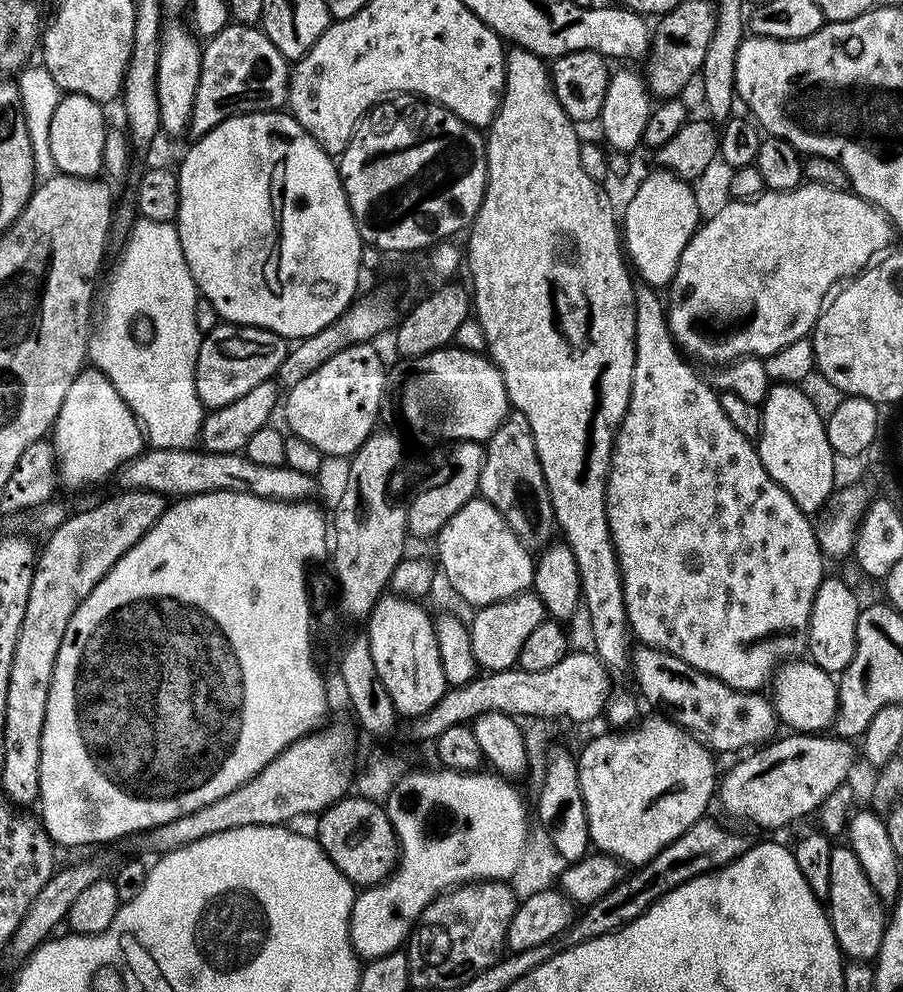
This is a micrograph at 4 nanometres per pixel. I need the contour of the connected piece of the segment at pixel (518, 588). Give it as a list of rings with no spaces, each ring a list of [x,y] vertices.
[[[489,500],[466,502],[434,537],[439,571],[448,584],[471,606],[493,604],[527,592],[532,587],[534,556],[518,542],[506,518]]]

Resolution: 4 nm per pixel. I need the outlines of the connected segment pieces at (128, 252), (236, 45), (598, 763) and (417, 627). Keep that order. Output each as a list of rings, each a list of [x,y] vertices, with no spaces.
[[[143,218],[137,219],[137,224],[128,232],[128,241],[124,244],[124,249],[120,252],[120,257],[116,260],[116,265],[112,268],[112,277],[108,280],[108,289],[104,292],[104,309],[99,309],[98,324],[100,320],[100,329],[95,329],[91,337],[88,354],[94,361],[95,367],[99,368],[106,378],[122,394],[122,402],[130,406],[132,413],[136,415],[136,421],[140,423],[147,443],[153,448],[192,448],[199,441],[200,427],[206,415],[206,409],[198,399],[198,386],[196,385],[196,363],[198,362],[198,350],[202,334],[198,330],[198,322],[194,322],[194,306],[198,299],[196,283],[190,274],[190,266],[186,266],[186,254],[182,254],[182,242],[176,229],[175,223],[167,224],[166,222],[150,222]]]
[[[229,22],[203,45],[202,74],[198,74],[198,94],[187,135],[202,137],[231,116],[283,109],[288,102],[289,75],[289,60],[270,42],[263,27]]]
[[[667,715],[648,716],[642,720],[633,723],[627,730],[608,730],[612,732],[594,737],[578,752],[576,761],[591,847],[615,856],[624,866],[650,862],[650,858],[670,846],[670,842],[686,834],[694,822],[705,819],[707,812],[704,811],[711,800],[713,803],[718,792],[717,757],[712,749],[698,742],[684,728],[679,728]]]
[[[385,594],[366,617],[366,635],[378,678],[382,678],[382,686],[386,686],[386,694],[390,694],[397,713],[405,718],[426,715],[446,691],[436,626],[420,604],[423,603],[407,596]]]

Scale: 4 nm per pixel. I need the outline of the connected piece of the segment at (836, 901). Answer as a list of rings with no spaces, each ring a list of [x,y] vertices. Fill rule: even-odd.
[[[847,846],[833,847],[830,854],[830,894],[826,911],[841,953],[852,962],[875,961],[884,937],[886,908],[878,894],[874,894],[874,886],[870,886],[870,878],[866,878],[858,858]]]

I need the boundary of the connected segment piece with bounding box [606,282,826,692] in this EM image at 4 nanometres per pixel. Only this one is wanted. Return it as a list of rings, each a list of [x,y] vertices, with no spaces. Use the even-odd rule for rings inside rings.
[[[640,282],[635,285],[634,298],[634,374],[630,402],[626,406],[626,414],[620,423],[620,433],[616,435],[616,447],[612,449],[612,465],[606,486],[606,518],[610,526],[612,544],[616,548],[616,560],[620,563],[620,581],[626,602],[628,627],[631,635],[639,643],[648,644],[651,648],[661,648],[726,682],[726,686],[734,686],[743,692],[755,692],[763,689],[776,675],[776,669],[805,655],[808,647],[808,623],[810,622],[810,606],[814,606],[814,594],[818,594],[818,586],[824,581],[826,557],[820,551],[816,529],[809,513],[804,512],[770,478],[766,466],[762,466],[757,445],[747,440],[726,418],[726,410],[722,410],[722,402],[717,389],[708,384],[687,364],[689,361],[682,355],[672,332],[668,329],[668,308],[657,289]]]

